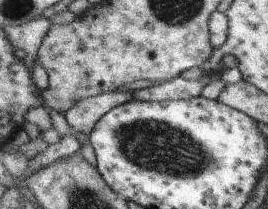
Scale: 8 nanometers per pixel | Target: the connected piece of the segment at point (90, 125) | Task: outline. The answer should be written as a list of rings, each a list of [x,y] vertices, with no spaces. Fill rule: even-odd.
[[[125,90],[125,92],[111,92],[93,96],[92,98],[83,98],[79,100],[73,108],[65,114],[66,121],[76,132],[83,133],[87,137],[91,136],[95,124],[117,106],[133,101],[135,90]]]

